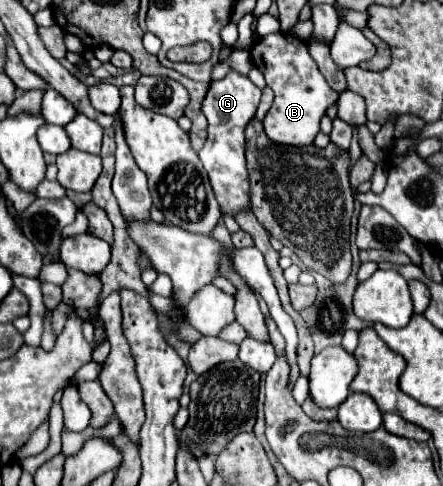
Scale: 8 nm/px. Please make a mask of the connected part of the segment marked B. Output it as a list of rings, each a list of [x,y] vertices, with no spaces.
[[[275,32],[259,38],[251,48],[253,64],[263,72],[267,86],[275,92],[275,100],[267,116],[263,118],[263,128],[269,140],[285,146],[309,146],[319,132],[319,122],[329,108],[335,104],[339,94],[325,82],[315,60],[307,50],[307,42],[295,38],[289,32]]]

